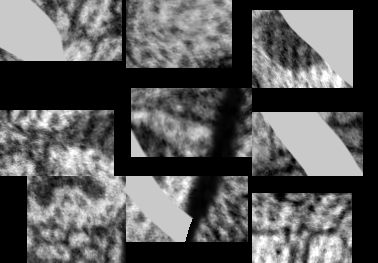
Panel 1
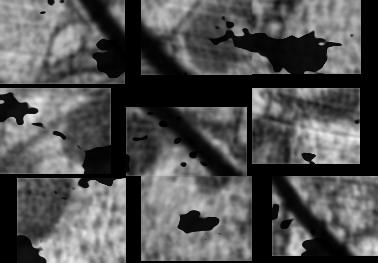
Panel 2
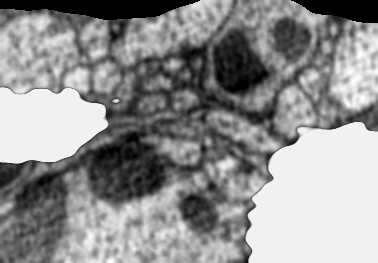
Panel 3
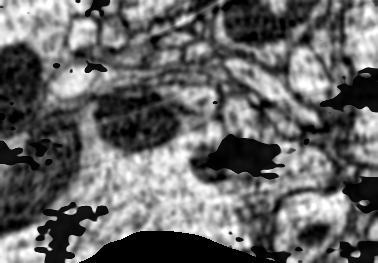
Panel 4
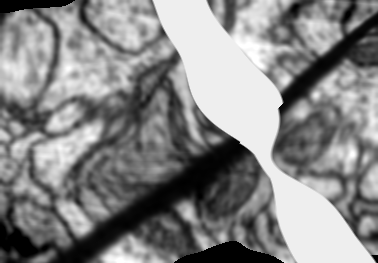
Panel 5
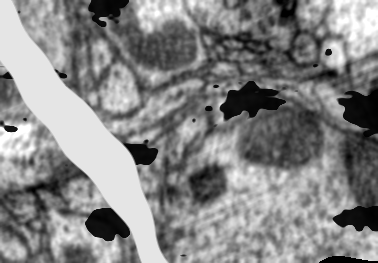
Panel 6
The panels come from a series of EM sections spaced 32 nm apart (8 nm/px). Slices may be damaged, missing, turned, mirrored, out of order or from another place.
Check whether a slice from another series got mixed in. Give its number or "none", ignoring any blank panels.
5

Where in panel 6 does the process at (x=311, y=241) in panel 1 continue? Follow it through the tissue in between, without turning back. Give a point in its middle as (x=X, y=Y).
(x=10, y=246)

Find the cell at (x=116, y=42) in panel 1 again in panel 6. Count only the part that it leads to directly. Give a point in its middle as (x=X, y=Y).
(x=303, y=53)

